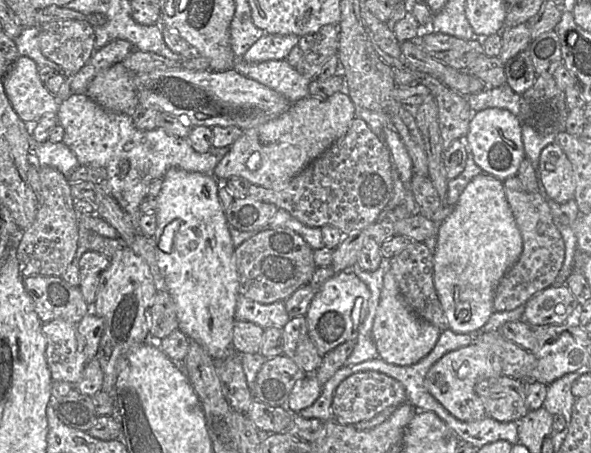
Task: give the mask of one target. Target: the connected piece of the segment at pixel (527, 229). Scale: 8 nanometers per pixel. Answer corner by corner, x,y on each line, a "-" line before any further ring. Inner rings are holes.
517,175
503,181
507,202
511,208
523,240
518,261
499,282
494,296
495,311
511,311
525,305
533,296
553,286
563,265
565,244
554,223
550,207
542,194
529,192

